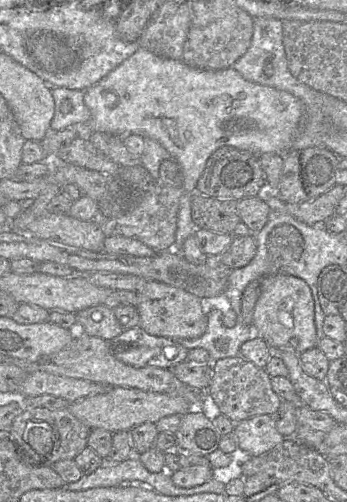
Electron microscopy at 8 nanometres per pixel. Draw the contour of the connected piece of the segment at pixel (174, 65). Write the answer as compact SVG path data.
M139 48L129 58L124 60L119 66L108 73L100 81L84 91L84 102L91 113L91 119L86 132L104 132L108 134L124 136L128 134L138 134L143 138L151 138L161 144L170 154L171 158L176 160L181 166L183 172L184 193L193 194L196 192L196 186L208 158L218 148L223 146L235 147L239 150L249 151L257 156L264 153L277 153L284 155L292 150L292 143L299 133L301 124L305 117L305 105L293 94L278 90L269 86L253 83L245 79L234 68L225 68L220 70L204 70L191 67L182 60L174 60L161 57L145 48Z

